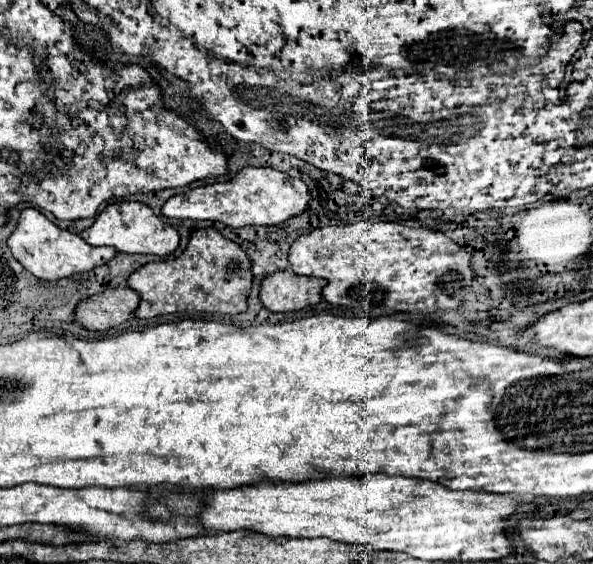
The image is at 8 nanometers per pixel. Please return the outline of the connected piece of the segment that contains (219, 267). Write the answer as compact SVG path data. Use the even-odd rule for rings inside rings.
M200 229L192 235L186 251L182 253L180 259L172 261L156 261L156 263L146 263L138 271L134 271L128 277L128 287L134 289L140 295L140 305L134 311L138 319L148 319L148 317L158 317L166 313L176 313L176 311L204 311L204 313L226 313L226 315L238 315L248 309L248 293L252 287L252 273L250 273L250 259L246 253L226 237L222 237L216 229Z

